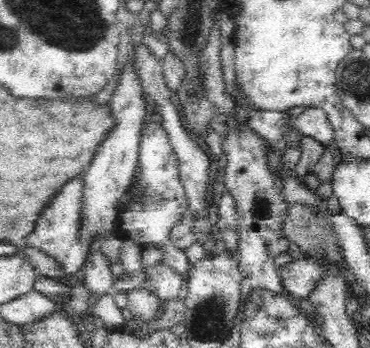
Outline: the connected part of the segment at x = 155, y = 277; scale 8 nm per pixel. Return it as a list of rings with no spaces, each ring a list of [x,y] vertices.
[[[156,264],[154,267],[147,269],[148,279],[144,283],[144,287],[152,290],[155,296],[158,296],[163,303],[168,300],[175,299],[180,295],[183,280],[182,276],[172,271],[169,267]]]

